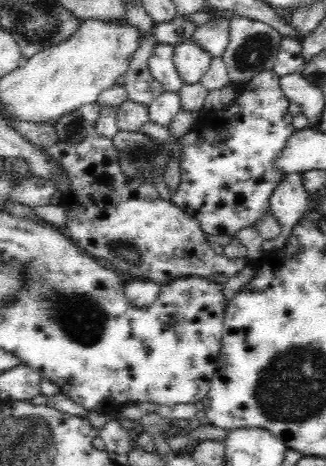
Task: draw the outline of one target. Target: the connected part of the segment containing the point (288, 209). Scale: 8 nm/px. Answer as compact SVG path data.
M300 173L284 176L269 200L269 212L280 225L280 233L274 240L263 242L262 250L271 253L285 245L287 238L304 217L308 209L310 195L303 188L303 176Z

